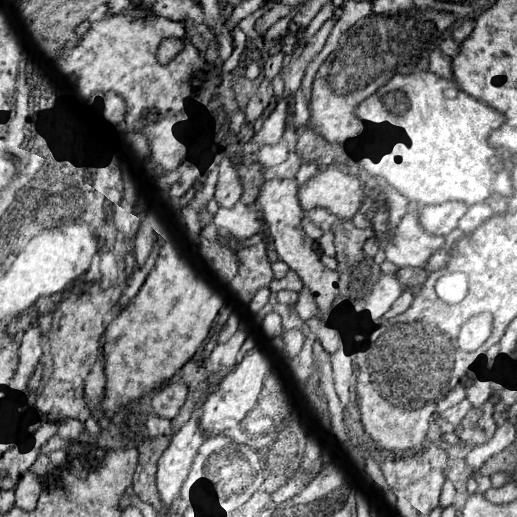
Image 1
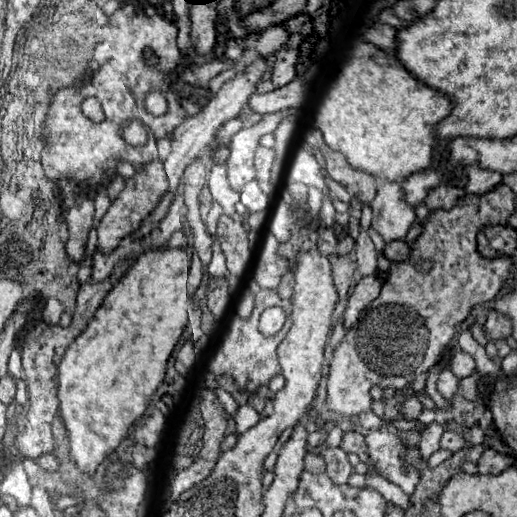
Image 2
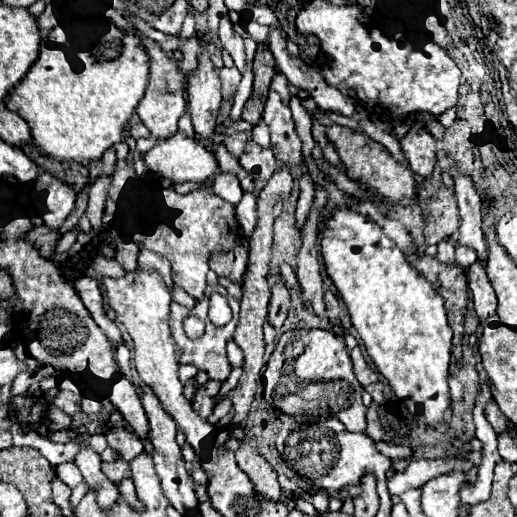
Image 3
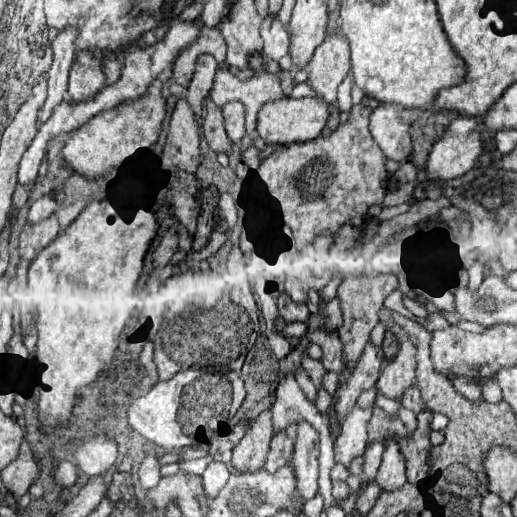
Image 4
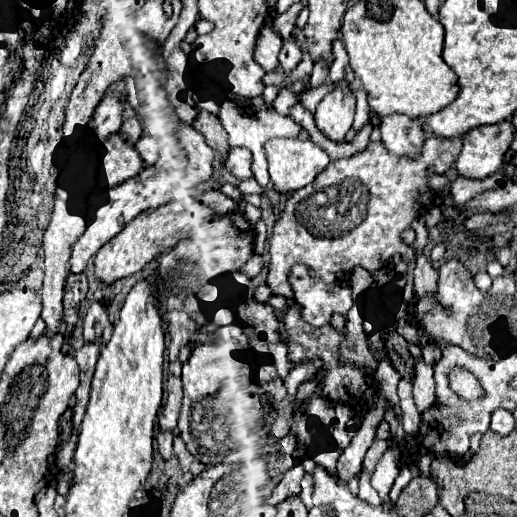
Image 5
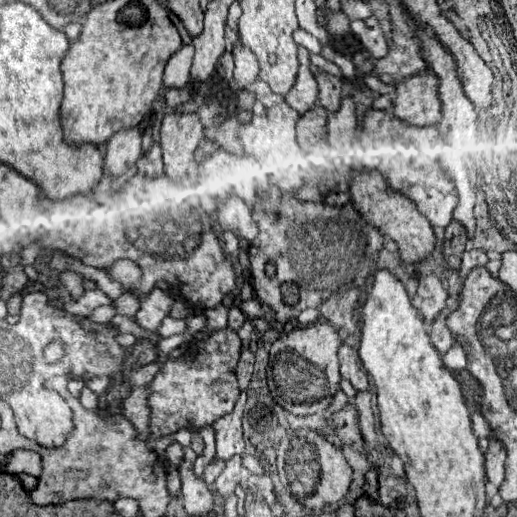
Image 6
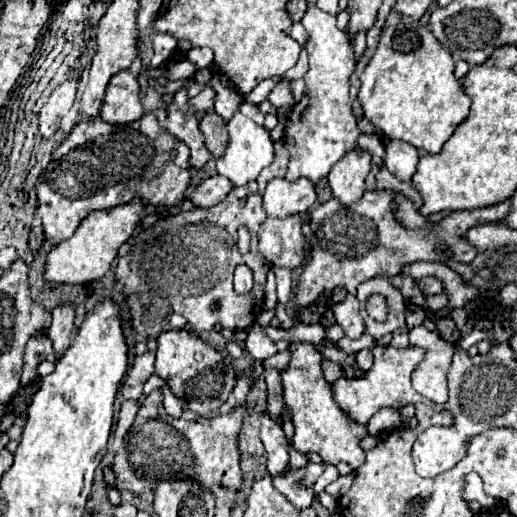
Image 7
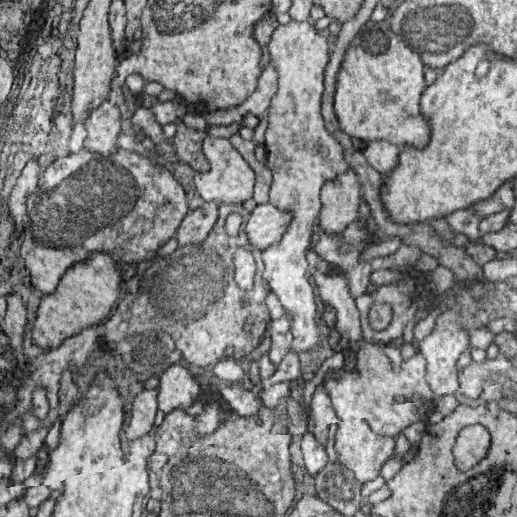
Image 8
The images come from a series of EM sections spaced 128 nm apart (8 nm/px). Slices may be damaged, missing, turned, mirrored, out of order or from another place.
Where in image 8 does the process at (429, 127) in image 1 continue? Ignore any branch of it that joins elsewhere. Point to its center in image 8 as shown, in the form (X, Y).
(378, 93)

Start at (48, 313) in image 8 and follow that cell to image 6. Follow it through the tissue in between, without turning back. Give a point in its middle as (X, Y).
(390, 214)

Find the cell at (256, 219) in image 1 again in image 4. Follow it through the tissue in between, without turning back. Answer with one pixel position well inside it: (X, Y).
(251, 158)

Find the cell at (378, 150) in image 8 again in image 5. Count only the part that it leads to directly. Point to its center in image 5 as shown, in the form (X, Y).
(406, 137)

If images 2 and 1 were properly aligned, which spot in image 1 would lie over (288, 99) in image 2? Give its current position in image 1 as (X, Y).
(274, 109)

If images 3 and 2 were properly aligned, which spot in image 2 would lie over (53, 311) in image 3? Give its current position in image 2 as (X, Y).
(402, 320)

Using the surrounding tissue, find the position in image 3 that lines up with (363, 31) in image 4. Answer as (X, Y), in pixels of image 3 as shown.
(128, 75)

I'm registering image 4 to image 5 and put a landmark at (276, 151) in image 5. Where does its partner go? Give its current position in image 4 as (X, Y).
(261, 113)

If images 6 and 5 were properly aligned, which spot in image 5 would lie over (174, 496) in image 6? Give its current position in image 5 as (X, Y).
(365, 481)

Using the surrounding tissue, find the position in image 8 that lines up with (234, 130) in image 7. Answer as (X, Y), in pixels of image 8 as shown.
(216, 157)

